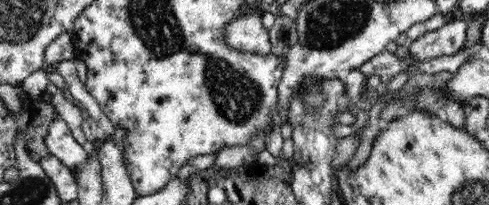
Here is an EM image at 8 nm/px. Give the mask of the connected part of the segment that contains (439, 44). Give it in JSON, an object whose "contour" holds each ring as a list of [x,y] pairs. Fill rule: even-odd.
{"contour":[[[456,18],[440,29],[426,32],[420,39],[412,40],[409,55],[417,61],[430,61],[441,55],[454,55],[463,49],[469,18]]]}

